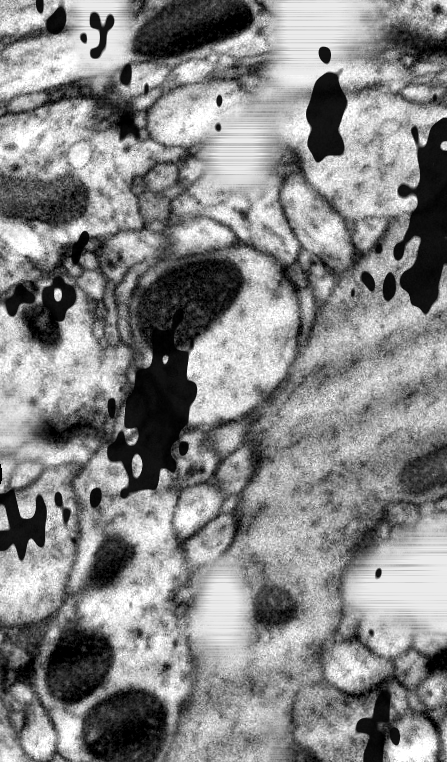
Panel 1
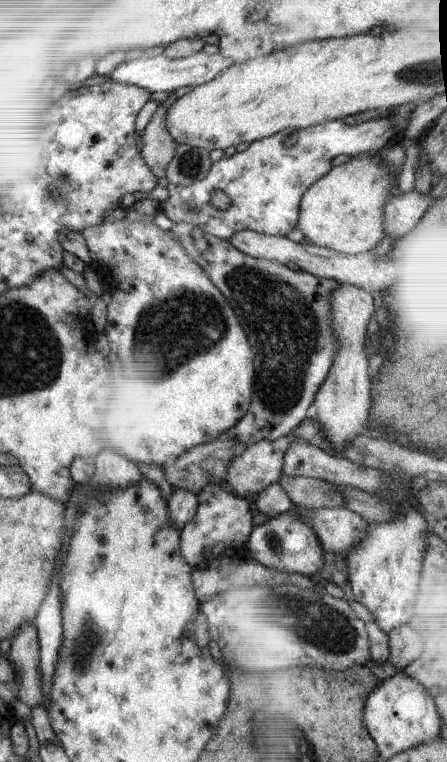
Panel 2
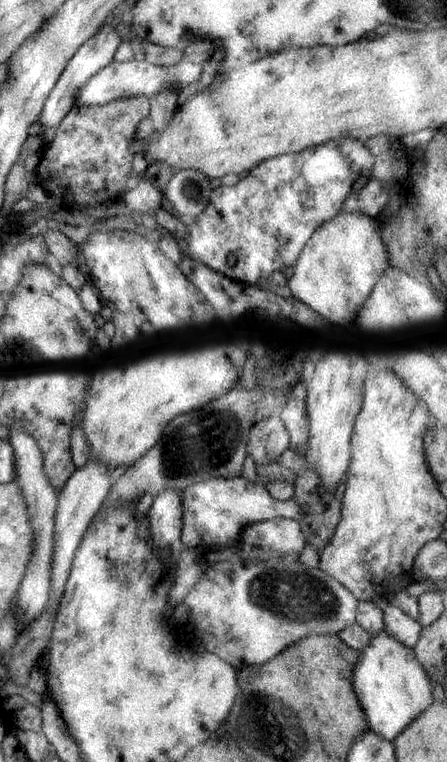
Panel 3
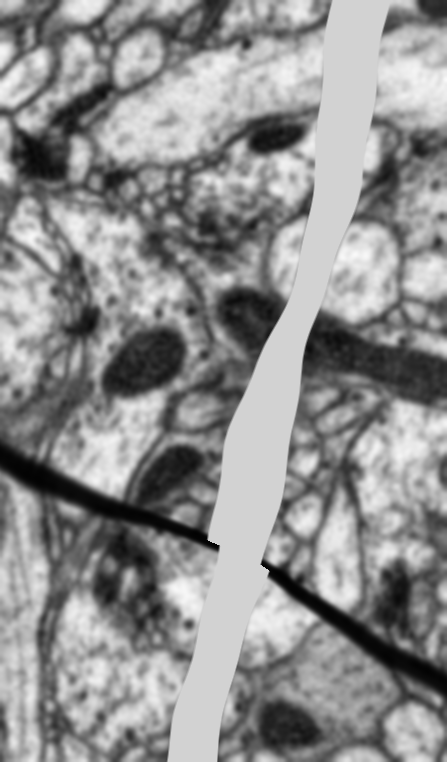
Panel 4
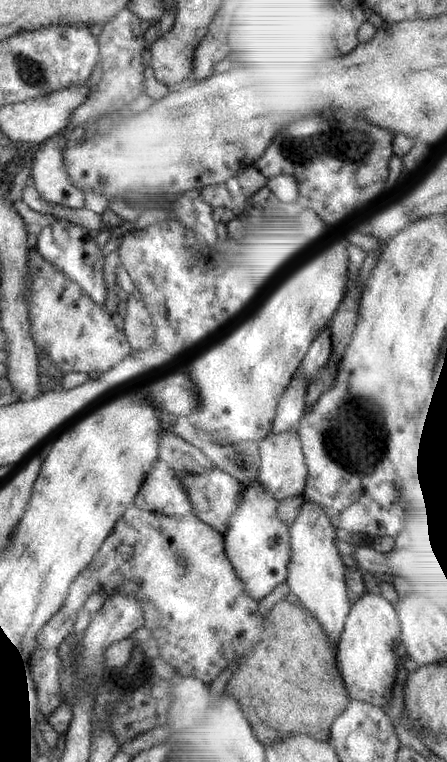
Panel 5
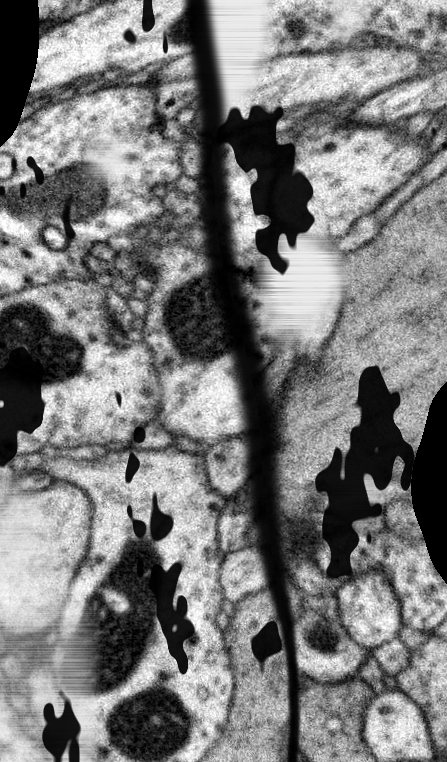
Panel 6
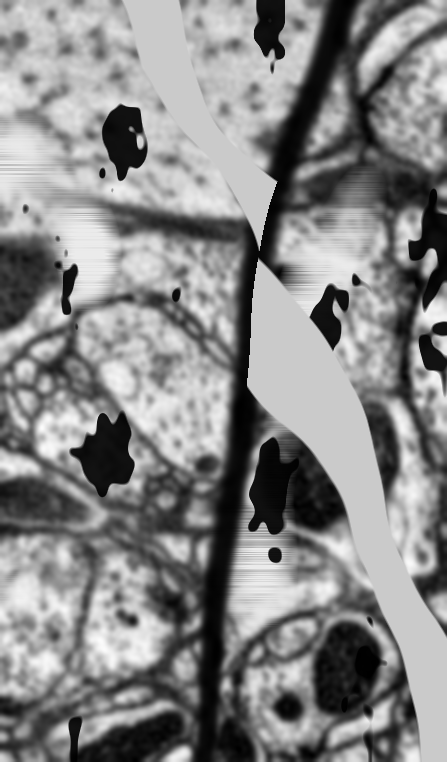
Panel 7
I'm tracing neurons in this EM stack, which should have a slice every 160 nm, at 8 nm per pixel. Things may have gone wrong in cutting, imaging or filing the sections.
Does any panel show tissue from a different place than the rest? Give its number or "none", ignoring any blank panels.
7

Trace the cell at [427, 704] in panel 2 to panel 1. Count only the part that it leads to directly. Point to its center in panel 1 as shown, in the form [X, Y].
[412, 749]

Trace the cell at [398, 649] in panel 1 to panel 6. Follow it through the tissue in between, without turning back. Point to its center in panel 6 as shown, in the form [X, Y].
[370, 612]

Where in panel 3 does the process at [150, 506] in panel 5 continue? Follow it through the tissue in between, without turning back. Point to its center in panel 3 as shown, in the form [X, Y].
[212, 514]

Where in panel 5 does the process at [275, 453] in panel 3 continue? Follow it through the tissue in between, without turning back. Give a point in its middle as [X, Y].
[293, 404]

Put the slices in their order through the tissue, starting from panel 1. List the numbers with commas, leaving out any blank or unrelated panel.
1, 6, 2, 3, 4, 5

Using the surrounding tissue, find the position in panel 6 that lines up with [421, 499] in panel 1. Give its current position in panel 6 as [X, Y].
[395, 501]

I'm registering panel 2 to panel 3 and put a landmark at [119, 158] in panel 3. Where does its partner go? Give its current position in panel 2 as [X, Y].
[117, 140]

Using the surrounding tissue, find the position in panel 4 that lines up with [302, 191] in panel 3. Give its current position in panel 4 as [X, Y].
[279, 165]

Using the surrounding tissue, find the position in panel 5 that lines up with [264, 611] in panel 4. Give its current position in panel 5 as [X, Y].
[231, 614]

